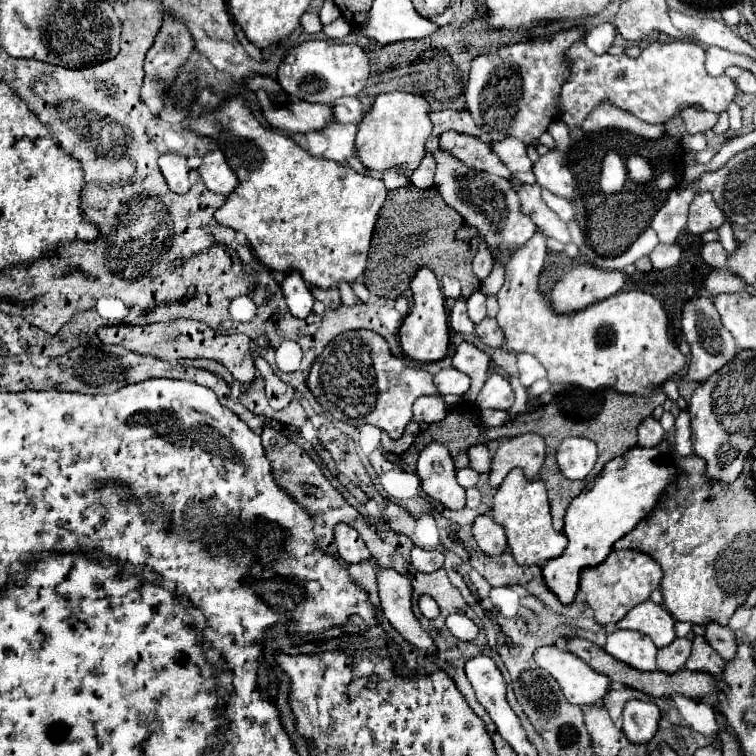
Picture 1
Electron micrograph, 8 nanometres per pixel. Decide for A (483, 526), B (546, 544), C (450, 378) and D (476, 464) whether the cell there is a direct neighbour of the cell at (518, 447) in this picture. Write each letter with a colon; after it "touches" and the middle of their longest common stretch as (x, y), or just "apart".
A: apart
B: touches (522, 472)
C: apart
D: touches (490, 464)

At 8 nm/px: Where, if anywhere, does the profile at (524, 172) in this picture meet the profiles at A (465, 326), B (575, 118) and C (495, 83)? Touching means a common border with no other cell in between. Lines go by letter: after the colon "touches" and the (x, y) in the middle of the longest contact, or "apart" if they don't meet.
A: apart
B: apart
C: touches (508, 137)

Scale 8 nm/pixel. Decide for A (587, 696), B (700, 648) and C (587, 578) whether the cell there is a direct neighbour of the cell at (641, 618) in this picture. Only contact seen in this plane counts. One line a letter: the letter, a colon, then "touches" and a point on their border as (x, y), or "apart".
A: apart
B: apart
C: touches (631, 609)

